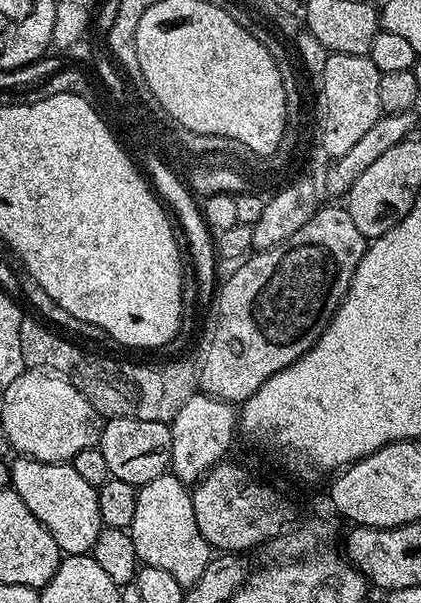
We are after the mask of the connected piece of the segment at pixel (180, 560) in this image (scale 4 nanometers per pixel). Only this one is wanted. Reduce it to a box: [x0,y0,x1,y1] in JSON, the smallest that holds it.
[129,472,212,587]

